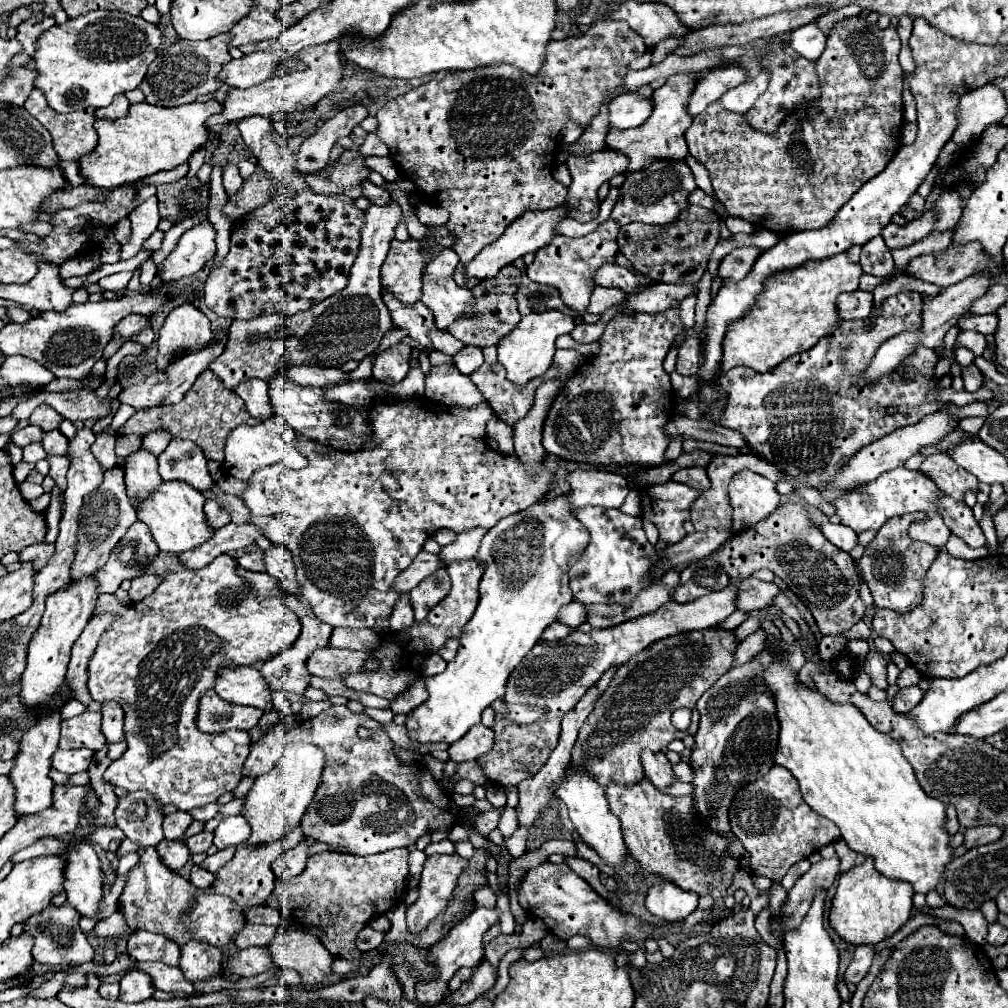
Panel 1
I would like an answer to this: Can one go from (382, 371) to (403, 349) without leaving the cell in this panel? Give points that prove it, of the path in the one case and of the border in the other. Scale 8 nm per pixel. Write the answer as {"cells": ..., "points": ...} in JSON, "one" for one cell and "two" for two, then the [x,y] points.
{"cells":"one","points":[[384,372],[390,362],[403,359]]}

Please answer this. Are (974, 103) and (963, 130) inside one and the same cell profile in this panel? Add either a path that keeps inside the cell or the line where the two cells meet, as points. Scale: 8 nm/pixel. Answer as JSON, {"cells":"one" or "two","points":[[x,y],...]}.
{"cells":"one","points":[[974,117]]}

